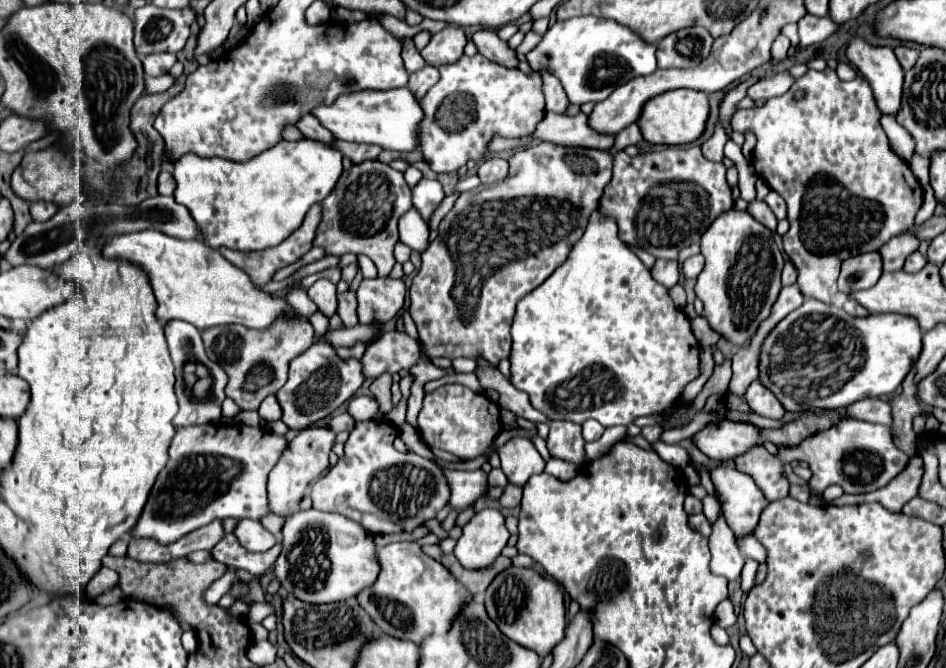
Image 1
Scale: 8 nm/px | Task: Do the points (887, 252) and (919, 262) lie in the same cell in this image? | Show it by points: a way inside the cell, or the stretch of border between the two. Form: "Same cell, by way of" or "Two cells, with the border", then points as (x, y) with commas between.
Two cells, with the border (903, 270), (907, 257), (911, 255), (912, 252), (915, 252), (917, 250)

